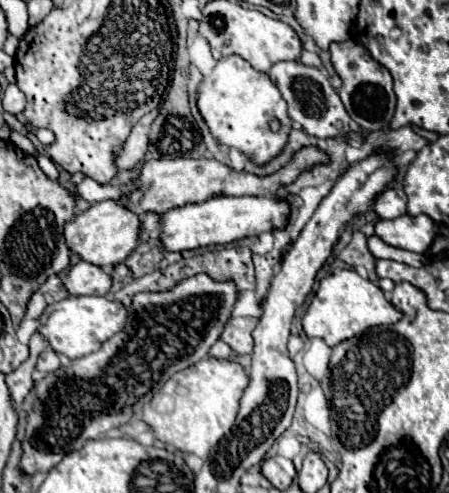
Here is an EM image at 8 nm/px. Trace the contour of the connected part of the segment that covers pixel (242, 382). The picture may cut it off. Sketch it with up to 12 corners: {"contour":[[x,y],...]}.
{"contour":[[209,357],[143,407],[157,441],[205,459],[249,379]]}

